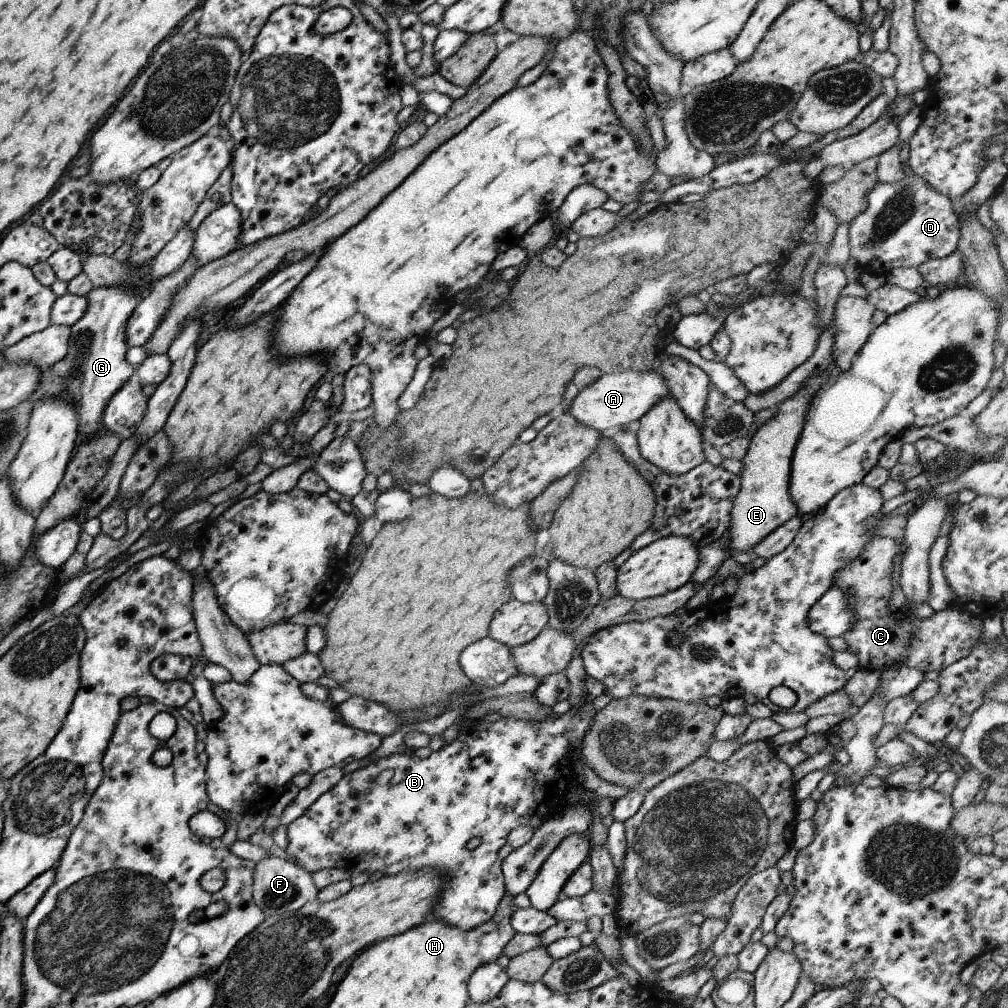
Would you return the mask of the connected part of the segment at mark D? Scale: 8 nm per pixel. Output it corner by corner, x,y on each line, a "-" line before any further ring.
912,172
910,176
904,176
902,180
896,183
880,183
872,188
872,191
867,195
868,207
862,212
852,223
849,224
849,257
854,258
858,262
861,270
866,270
870,274
888,276
892,270
896,268
911,268
920,267
924,262
931,259
942,259
952,254
957,250
957,245
961,238
961,229
959,219
953,210
953,200
948,199
946,196
940,195
936,190
933,190
923,179
920,179

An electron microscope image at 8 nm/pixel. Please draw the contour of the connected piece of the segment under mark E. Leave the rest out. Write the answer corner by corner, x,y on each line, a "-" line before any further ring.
825,373
809,379
794,397
778,406
776,416
760,429
753,429
749,452
742,460
744,470
740,473
741,490
734,500
731,526
727,532
731,554
752,551
756,543
761,542
790,518
800,514
789,494
792,454
803,430
810,400
830,376
831,374

